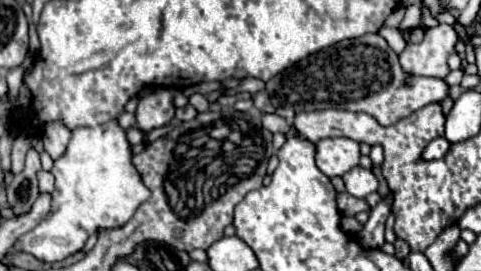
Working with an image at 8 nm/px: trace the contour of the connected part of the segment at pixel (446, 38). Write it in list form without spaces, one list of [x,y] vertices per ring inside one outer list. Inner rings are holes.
[[[438,24],[428,28],[422,42],[406,44],[406,48],[398,54],[400,66],[410,76],[446,78],[450,74],[448,56],[456,52],[456,42],[458,34],[454,26]]]

